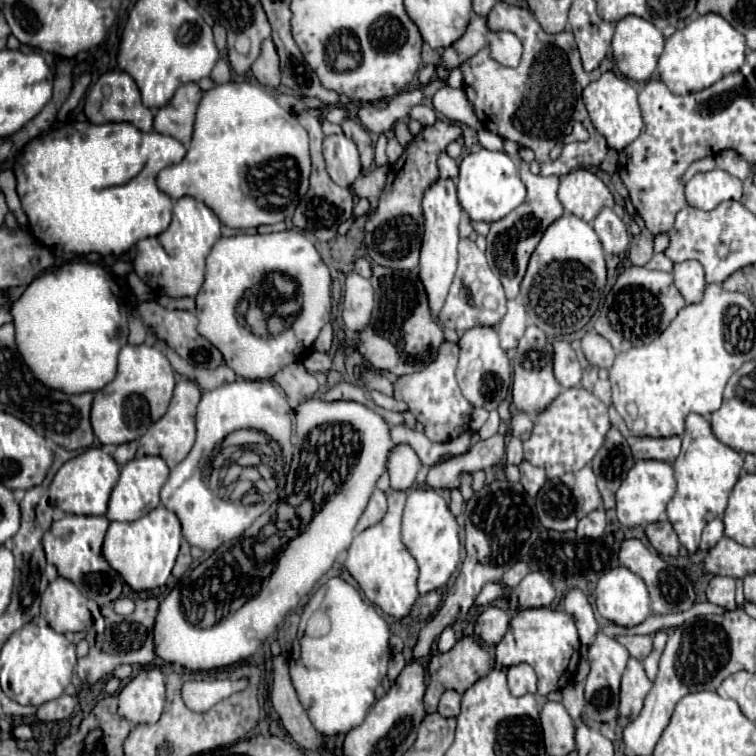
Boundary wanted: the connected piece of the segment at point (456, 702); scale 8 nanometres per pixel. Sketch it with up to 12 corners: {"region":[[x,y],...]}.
{"region":[[444,691],[438,713],[456,717],[460,713],[460,695]]}

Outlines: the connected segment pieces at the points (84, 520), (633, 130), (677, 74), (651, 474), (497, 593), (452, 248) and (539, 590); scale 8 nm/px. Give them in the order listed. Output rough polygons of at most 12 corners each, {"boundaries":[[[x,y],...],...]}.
{"boundaries":[[[66,515],[42,537],[48,563],[100,607],[122,593],[102,557],[106,517]],[[602,73],[584,105],[608,147],[622,151],[642,129],[634,82]],[[720,15],[686,19],[658,73],[674,95],[744,63],[744,35]],[[636,461],[616,493],[618,521],[650,525],[674,495],[672,465]],[[484,585],[476,597],[476,607],[486,607],[498,597],[506,597],[506,587]],[[452,179],[422,199],[420,281],[444,339],[458,333],[440,323],[458,265],[462,207]],[[532,571],[516,587],[520,607],[548,607],[552,583]]]}

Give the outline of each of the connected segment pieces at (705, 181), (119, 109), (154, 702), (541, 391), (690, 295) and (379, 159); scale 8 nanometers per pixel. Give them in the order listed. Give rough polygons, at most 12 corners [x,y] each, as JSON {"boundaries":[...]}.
{"boundaries":[[[722,169],[696,173],[686,201],[712,211],[742,197],[742,181]],[[104,73],[86,93],[90,123],[126,121],[152,131],[134,79]],[[142,669],[118,695],[130,723],[156,723],[164,673]],[[530,325],[516,347],[512,401],[530,417],[562,391],[554,345]],[[698,261],[674,265],[686,303],[700,303],[706,283]],[[378,137],[376,143],[376,165],[388,165],[386,159],[386,137]]]}

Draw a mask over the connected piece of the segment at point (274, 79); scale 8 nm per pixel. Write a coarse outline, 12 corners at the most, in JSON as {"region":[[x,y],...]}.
{"region":[[270,39],[252,63],[252,73],[266,87],[280,85],[276,47]]}

